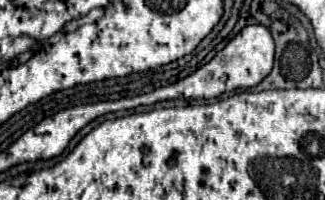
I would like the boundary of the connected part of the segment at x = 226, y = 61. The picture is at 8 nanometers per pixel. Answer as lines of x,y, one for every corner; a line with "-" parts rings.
250,25
244,27
222,51
214,55
210,63
200,67
196,73
180,79
178,83
170,85
170,95
166,99
210,99
218,97
226,91
242,89
242,87
256,87
262,79
266,79
274,65
274,39
264,25

